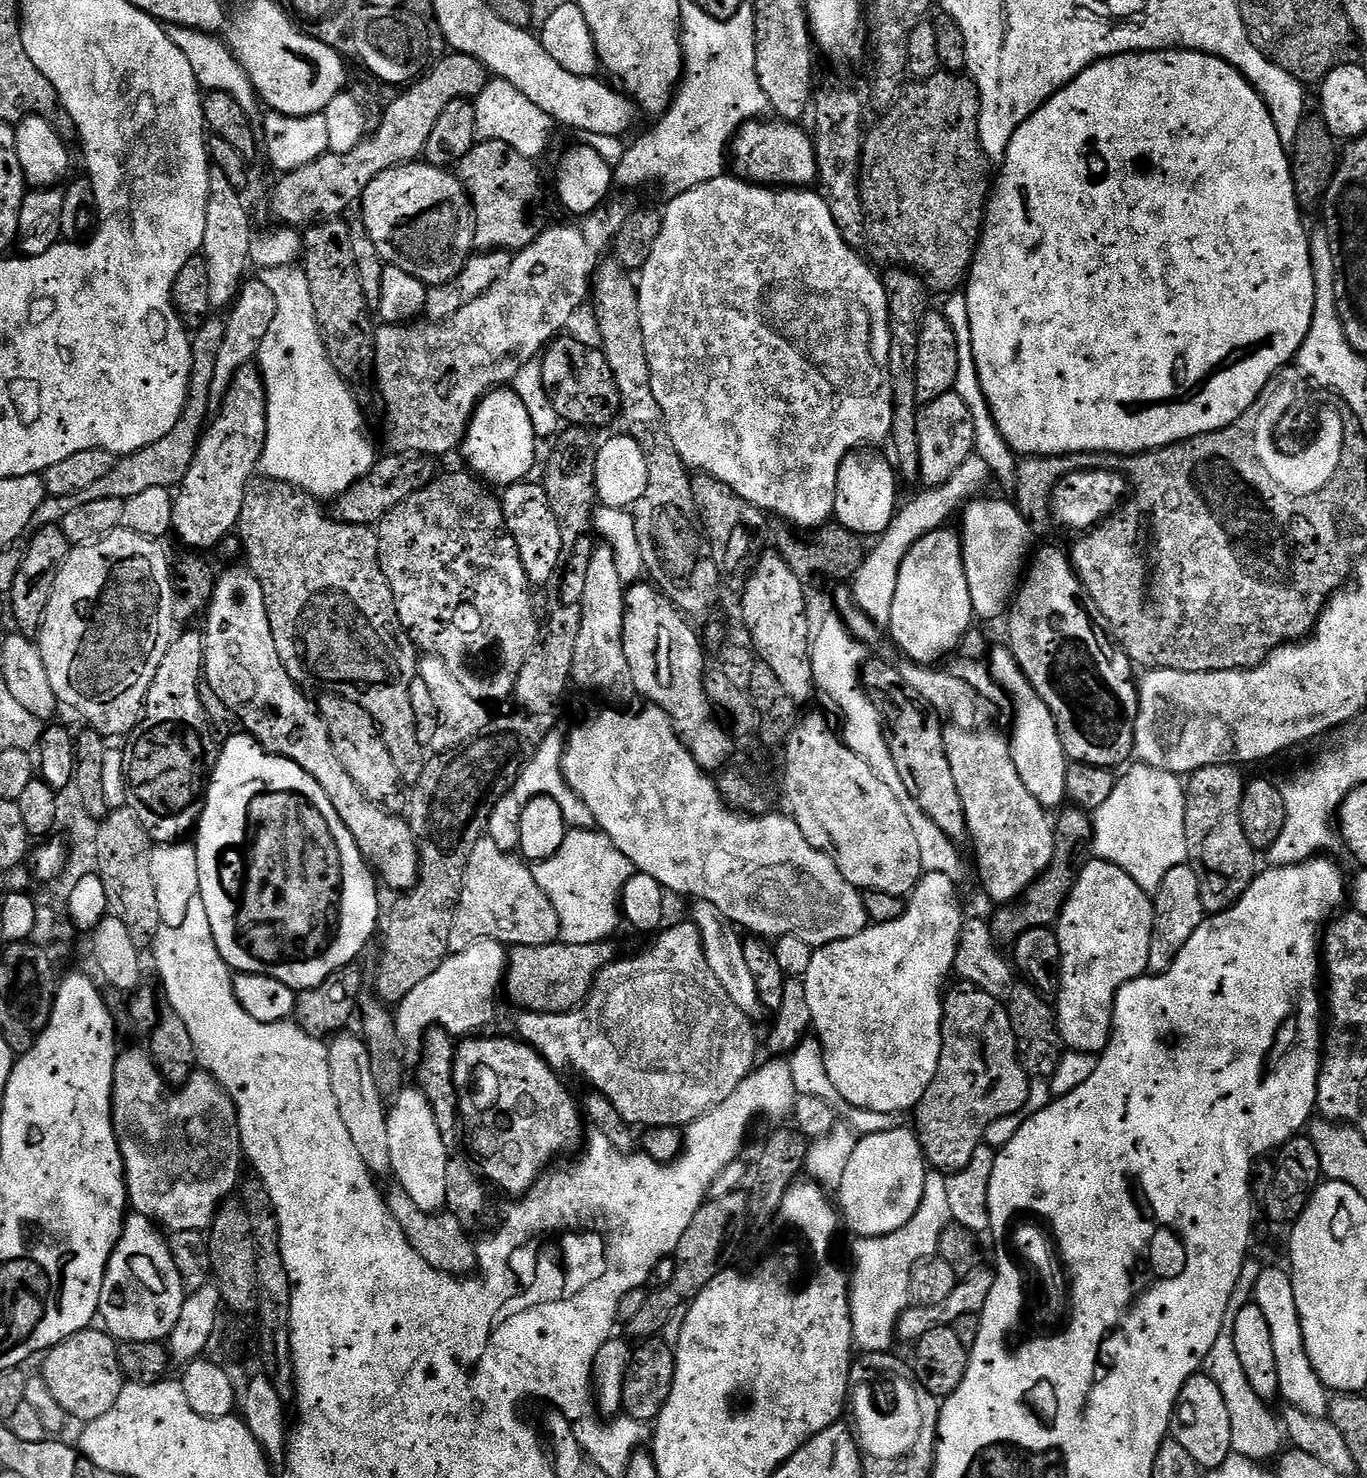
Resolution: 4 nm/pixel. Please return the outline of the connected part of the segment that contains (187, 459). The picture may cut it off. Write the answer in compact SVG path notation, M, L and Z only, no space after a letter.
M209 318L201 327L191 333L192 361L190 362L190 382L188 383L188 397L186 406L170 434L166 438L158 438L150 446L121 456L116 465L102 478L102 482L94 482L90 490L82 490L73 496L48 496L32 519L36 526L56 526L70 514L70 510L78 510L78 506L86 506L86 502L98 502L102 498L118 498L129 500L134 494L142 494L145 490L166 488L175 489L186 478L186 470L190 470L190 462L194 462L196 448L200 445L206 425L210 420L208 407L214 404L210 394L210 386L214 386L214 362L218 362L218 353L222 342L226 342L226 323L223 319Z

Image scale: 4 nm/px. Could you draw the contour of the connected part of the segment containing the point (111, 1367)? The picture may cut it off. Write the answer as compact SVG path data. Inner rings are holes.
M96 1326L86 1328L66 1338L58 1346L49 1348L43 1360L44 1384L54 1402L58 1402L58 1406L62 1406L73 1421L87 1422L102 1418L102 1414L106 1414L106 1410L118 1402L118 1394L122 1394L126 1383L120 1369L117 1341Z

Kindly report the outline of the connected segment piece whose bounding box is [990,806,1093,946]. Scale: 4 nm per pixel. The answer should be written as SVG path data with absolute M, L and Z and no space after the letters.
M1075 806L1065 807L1060 814L1061 816L1055 817L1054 820L1056 849L1051 862L1048 864L1048 869L1040 876L1039 880L1032 883L1031 888L1024 891L1024 895L1020 897L1018 902L1011 906L1001 907L996 910L1000 912L990 916L992 934L1001 945L1015 945L1017 938L1031 928L1046 928L1055 925L1060 918L1060 912L1063 910L1064 904L1068 901L1069 894L1072 893L1078 871L1078 864L1072 861L1072 855L1075 854L1076 847L1085 847L1086 849L1089 847L1092 838L1093 817L1085 812L1083 808Z

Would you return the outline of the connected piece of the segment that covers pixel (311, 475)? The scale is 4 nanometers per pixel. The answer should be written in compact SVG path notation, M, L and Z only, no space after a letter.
M303 267L266 269L259 273L258 278L270 290L276 303L274 322L270 322L270 330L266 330L266 338L262 338L258 353L258 367L264 375L268 395L266 446L262 450L259 475L292 484L317 498L341 496L344 492L349 492L374 467L378 459L378 452L372 449L372 444L364 433L360 404L352 397L353 389L340 377L338 370L330 366L330 358L326 358L326 346L322 342L314 314L314 298L310 298L310 282Z

